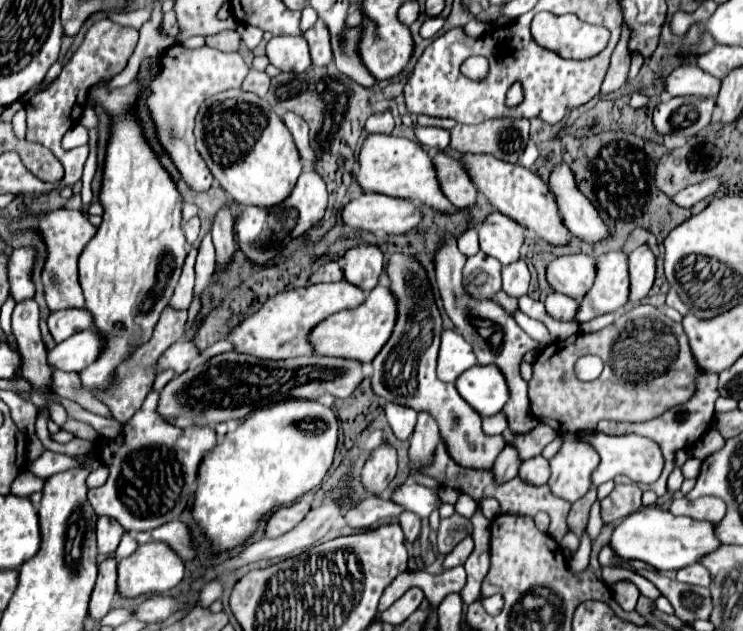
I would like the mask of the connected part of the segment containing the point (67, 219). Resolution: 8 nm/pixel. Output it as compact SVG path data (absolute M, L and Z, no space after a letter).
M58 208L52 212L40 212L40 214L26 214L10 220L10 230L36 230L48 250L44 268L42 268L42 284L44 284L44 298L52 312L64 310L64 308L82 308L84 296L78 284L78 256L84 248L84 244L96 234L96 228L82 216L78 210Z

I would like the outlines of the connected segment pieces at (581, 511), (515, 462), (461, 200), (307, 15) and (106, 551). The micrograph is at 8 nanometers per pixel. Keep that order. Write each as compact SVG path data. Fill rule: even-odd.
M592 486L588 490L586 496L582 496L580 500L576 500L572 504L572 510L570 510L570 516L568 516L568 526L570 530L576 534L576 536L582 536L584 528L586 528L586 522L588 522L588 512L590 512L590 506L596 502L596 488Z
M504 446L504 450L500 452L500 456L496 458L494 462L494 468L496 468L496 476L500 476L500 480L510 480L518 474L518 468L522 464L522 458L518 456L516 448L512 446Z
M442 152L434 154L434 166L438 170L438 176L442 178L442 192L444 196L460 210L468 210L476 204L476 188L472 188L472 182L468 180L468 174L464 168L460 168L460 162L454 158L448 158Z
M306 6L306 8L302 10L302 22L300 22L300 28L306 32L308 28L312 28L312 26L316 24L316 20L318 20L316 10L314 10L312 6Z
M98 516L98 522L96 522L98 552L102 556L112 556L120 542L122 532L124 532L124 528L120 528L120 524L116 520L110 520L108 516Z

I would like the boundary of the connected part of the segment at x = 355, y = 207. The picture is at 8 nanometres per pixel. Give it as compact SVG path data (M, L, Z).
M362 194L342 208L342 222L360 232L404 234L420 222L420 210L410 200Z

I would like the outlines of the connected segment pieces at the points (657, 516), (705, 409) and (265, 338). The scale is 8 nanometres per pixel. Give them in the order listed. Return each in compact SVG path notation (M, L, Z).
M642 508L616 526L610 538L610 546L620 558L644 560L656 570L682 570L716 552L722 542L718 540L716 526L712 522L694 520L688 516L674 516L660 508Z
M708 374L708 376L700 376L700 384L696 384L696 396L692 400L688 400L688 404L680 404L676 408L670 408L666 410L664 414L652 418L650 422L636 422L636 424L628 424L628 422L612 422L612 420L602 420L598 422L598 432L604 432L604 434L624 434L624 432L636 432L640 436L646 436L650 440L654 440L660 450L662 450L662 456L664 456L664 470L660 474L660 478L654 482L654 484L640 484L640 488L643 490L652 490L656 492L656 496L664 496L666 494L666 478L668 474L672 472L672 458L674 458L674 452L678 448L686 448L686 446L692 446L710 426L712 426L712 420L714 420L714 402L716 398L720 396L718 394L718 388L716 388L716 382L718 382L718 376L716 374Z
M346 280L330 282L330 284L310 284L304 288L296 288L290 292L276 294L268 298L258 312L246 316L238 326L234 326L228 332L228 342L234 346L236 352L244 352L256 358L268 358L268 360L286 360L294 356L312 356L314 348L310 342L310 332L316 324L326 320L328 316L356 308L364 302L364 294L360 288L348 284Z

